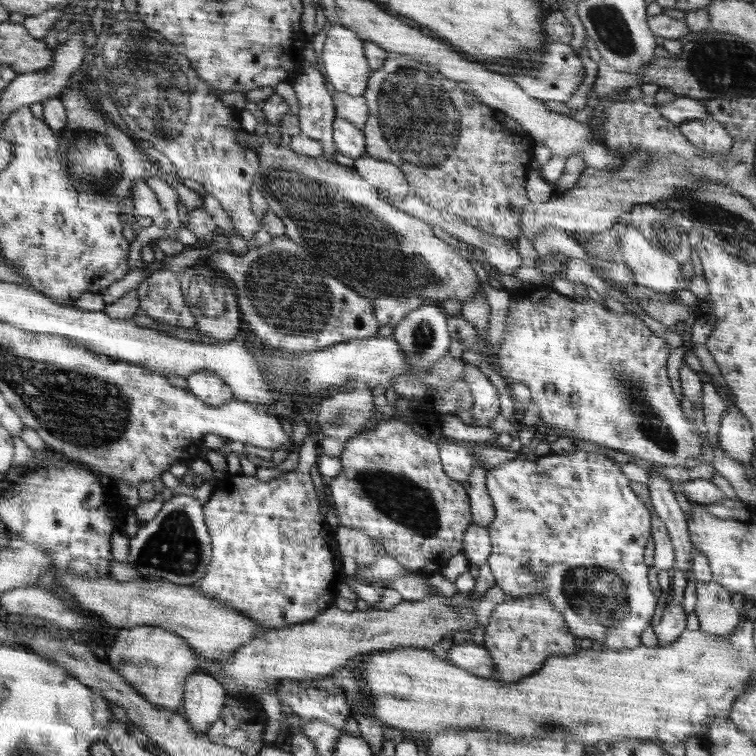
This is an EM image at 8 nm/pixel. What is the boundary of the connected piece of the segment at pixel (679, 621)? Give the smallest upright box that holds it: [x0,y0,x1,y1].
[653,597,687,646]

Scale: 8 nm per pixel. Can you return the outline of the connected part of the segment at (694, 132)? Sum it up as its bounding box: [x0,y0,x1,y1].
[679,116,733,153]

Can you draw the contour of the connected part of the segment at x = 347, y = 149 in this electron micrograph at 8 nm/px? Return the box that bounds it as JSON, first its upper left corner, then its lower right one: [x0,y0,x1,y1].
[333,117,366,159]

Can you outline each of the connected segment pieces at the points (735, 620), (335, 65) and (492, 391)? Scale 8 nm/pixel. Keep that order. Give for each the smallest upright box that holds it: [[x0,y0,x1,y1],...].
[[693,580,742,637],[322,23,368,96],[463,363,498,427]]

